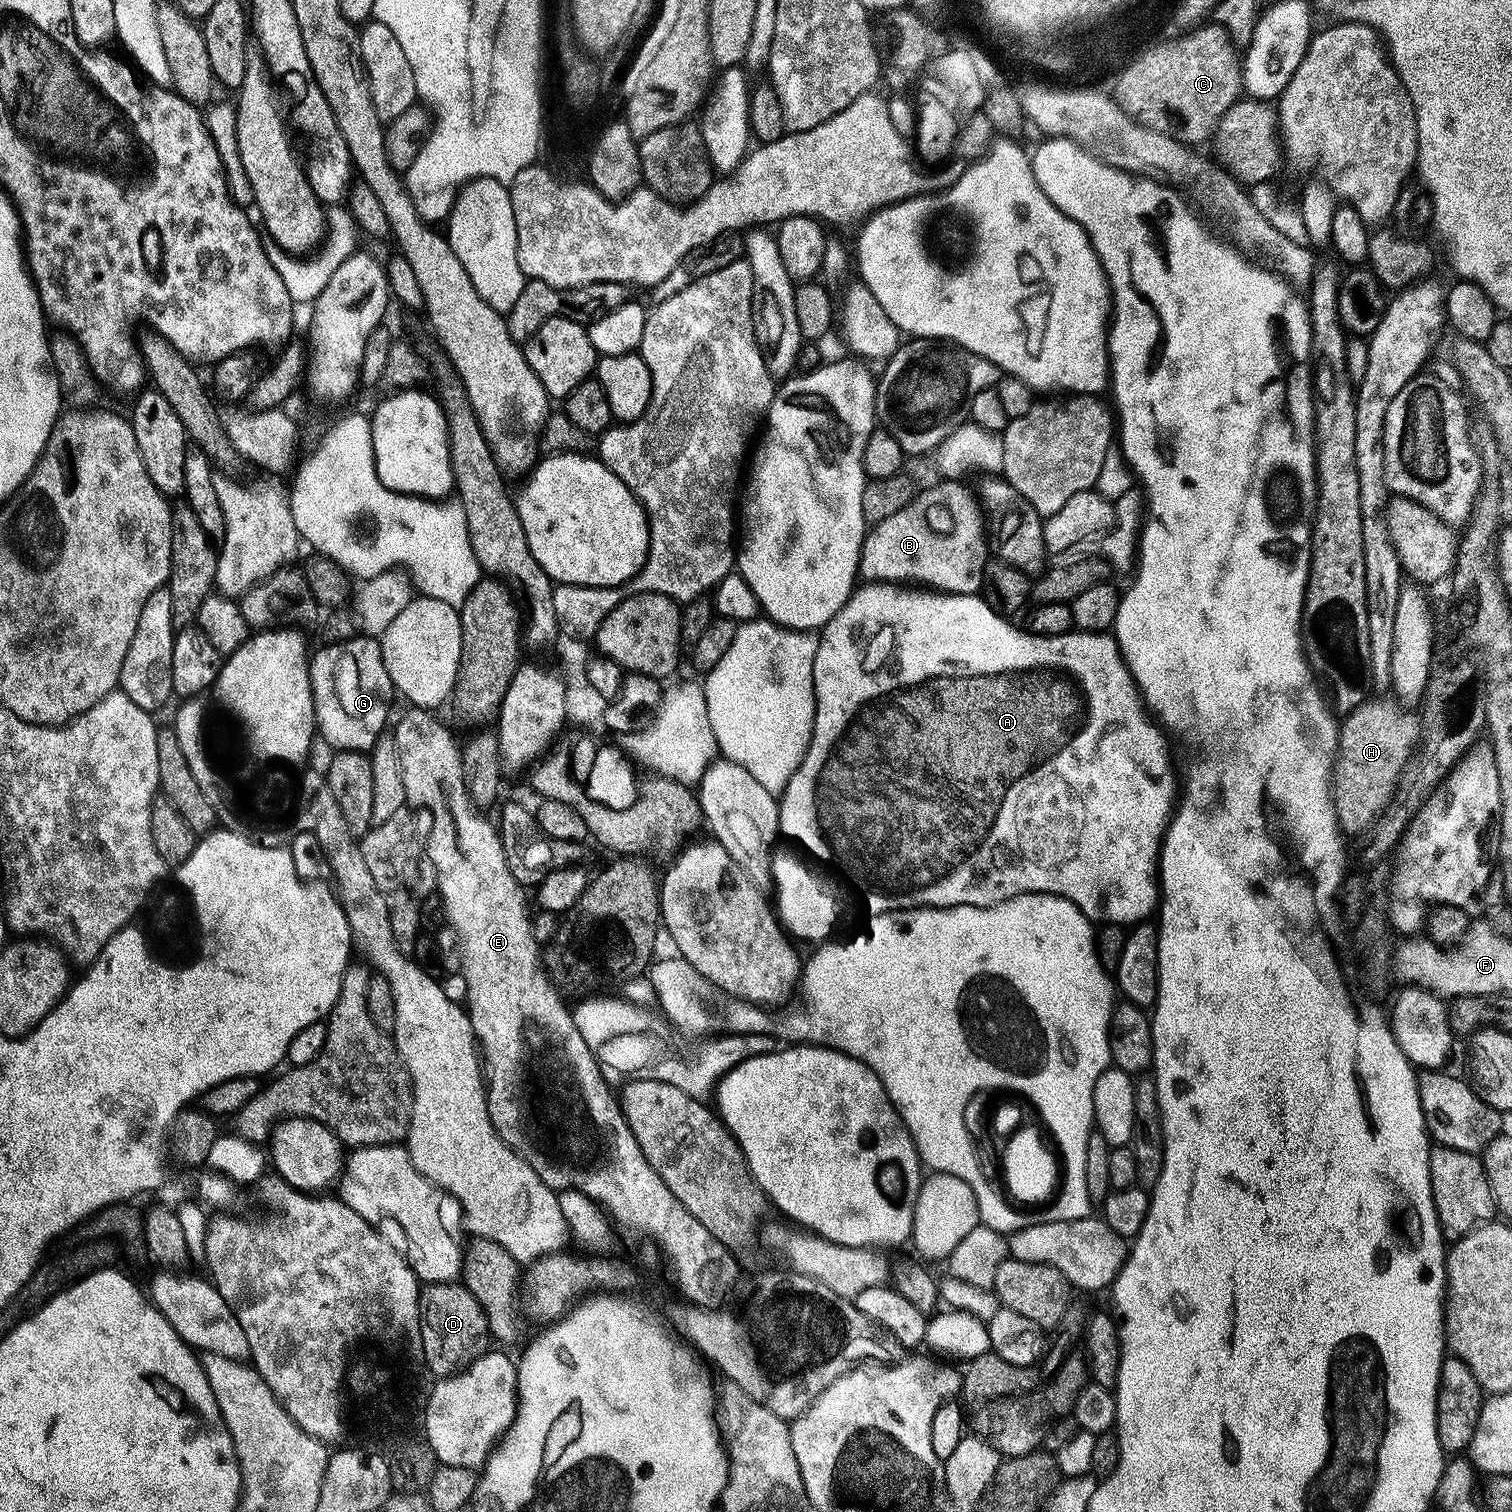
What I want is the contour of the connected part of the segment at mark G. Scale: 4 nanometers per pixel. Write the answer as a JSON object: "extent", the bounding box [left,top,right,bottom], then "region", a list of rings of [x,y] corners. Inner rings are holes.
{"extent":[308,634,394,753],"region":[[[357,634],[350,640],[328,642],[323,646],[325,648],[320,648],[317,652],[315,649],[311,653],[308,665],[319,739],[324,739],[332,750],[367,753],[368,748],[374,747],[376,739],[383,734],[384,727],[387,724],[389,727],[388,711],[392,708],[392,696],[394,697],[394,687],[383,661],[380,640]]]}

